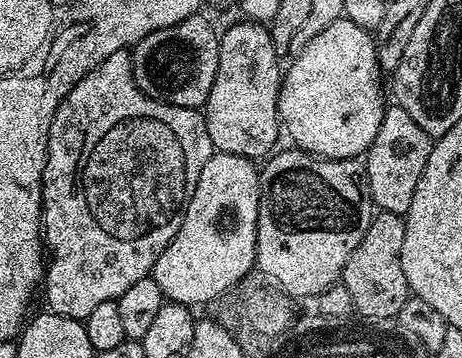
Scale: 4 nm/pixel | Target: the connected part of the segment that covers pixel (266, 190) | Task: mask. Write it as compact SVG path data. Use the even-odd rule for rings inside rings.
M287 148L273 152L260 169L255 268L266 276L273 276L289 298L312 299L326 287L341 280L350 255L354 255L354 247L362 243L362 235L366 235L370 227L374 206L368 190L368 170L363 160L327 161L324 157L314 157L302 149Z

